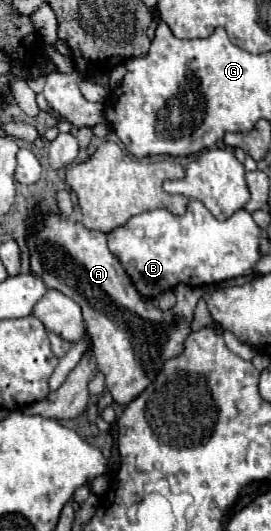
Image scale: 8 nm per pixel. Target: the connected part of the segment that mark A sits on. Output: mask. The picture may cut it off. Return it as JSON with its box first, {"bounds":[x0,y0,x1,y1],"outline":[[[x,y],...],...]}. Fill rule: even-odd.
{"bounds":[27,212,203,404],"outline":[[[31,212],[27,248],[31,272],[41,276],[47,288],[63,292],[81,306],[93,340],[95,362],[105,374],[107,390],[117,404],[129,404],[151,384],[163,362],[183,350],[183,340],[191,332],[193,310],[203,290],[177,286],[177,304],[171,310],[155,308],[151,300],[139,296],[119,260],[109,252],[107,234],[85,228],[61,212]]]}

